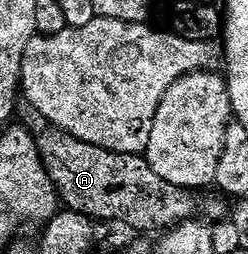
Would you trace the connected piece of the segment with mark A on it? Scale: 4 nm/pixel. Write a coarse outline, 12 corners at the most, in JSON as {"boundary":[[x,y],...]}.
{"boundary":[[26,99],[16,120],[66,210],[166,233],[228,218],[222,194],[169,185],[143,155],[54,127]]}

